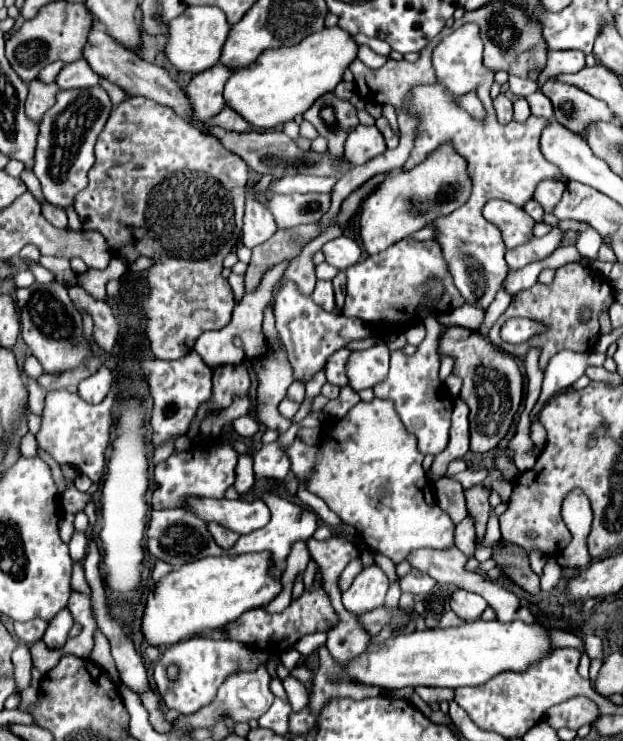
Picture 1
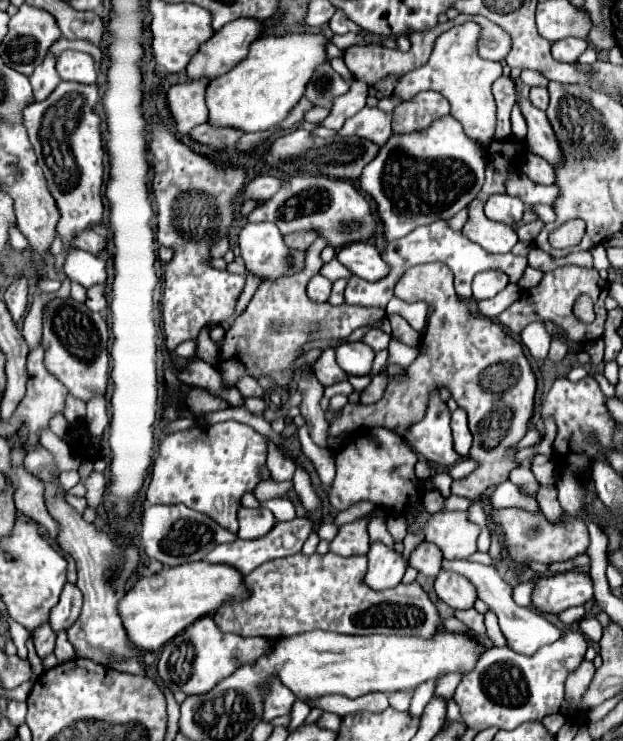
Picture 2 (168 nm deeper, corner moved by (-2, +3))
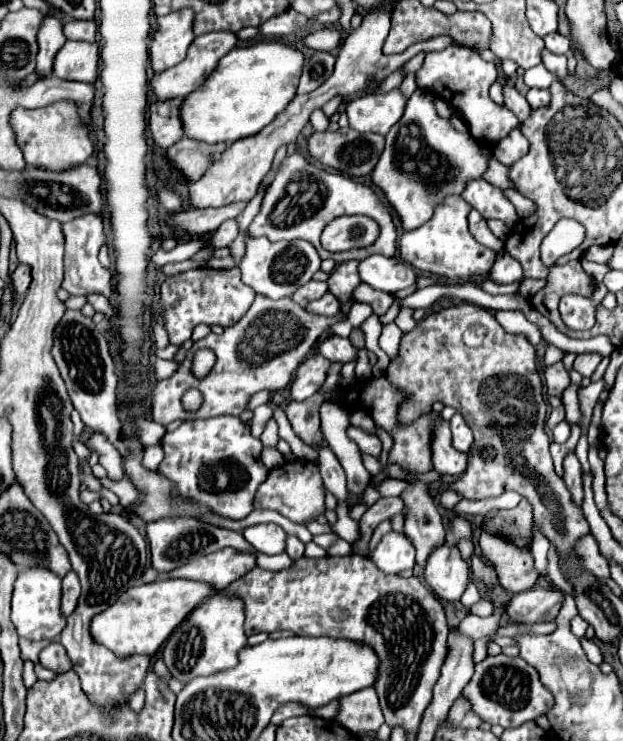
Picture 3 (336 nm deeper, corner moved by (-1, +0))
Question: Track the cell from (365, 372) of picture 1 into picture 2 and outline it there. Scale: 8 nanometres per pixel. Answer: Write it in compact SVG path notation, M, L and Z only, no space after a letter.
M348 342L336 348L338 366L350 376L370 376L376 352L364 342Z

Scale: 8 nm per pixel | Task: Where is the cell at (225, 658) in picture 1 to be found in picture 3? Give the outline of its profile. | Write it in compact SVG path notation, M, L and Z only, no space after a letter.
M213 593L207 601L197 605L181 625L169 635L163 647L163 661L173 677L187 683L199 675L213 675L237 665L237 653L247 645L243 633L243 601L241 597Z

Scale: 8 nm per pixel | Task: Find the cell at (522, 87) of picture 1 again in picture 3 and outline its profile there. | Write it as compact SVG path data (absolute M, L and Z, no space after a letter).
M543 63L527 69L523 77L525 77L525 85L527 85L527 87L537 87L537 89L549 89L551 83L557 79L551 71L547 71L547 69L543 67Z

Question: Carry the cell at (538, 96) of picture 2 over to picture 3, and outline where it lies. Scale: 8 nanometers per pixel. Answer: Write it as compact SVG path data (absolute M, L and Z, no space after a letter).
M529 89L527 91L527 95L525 95L525 99L527 99L527 103L533 107L533 109L537 109L537 107L541 107L541 105L547 105L549 103L549 91L547 89Z

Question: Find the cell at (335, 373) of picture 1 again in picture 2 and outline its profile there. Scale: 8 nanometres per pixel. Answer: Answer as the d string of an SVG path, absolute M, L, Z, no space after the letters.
M328 348L320 354L320 358L314 364L314 372L318 372L318 380L324 386L348 380L348 374L336 364L336 350L334 348Z

